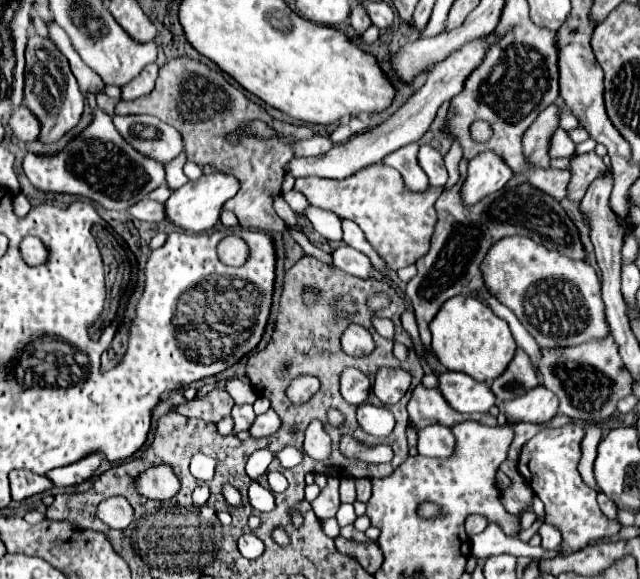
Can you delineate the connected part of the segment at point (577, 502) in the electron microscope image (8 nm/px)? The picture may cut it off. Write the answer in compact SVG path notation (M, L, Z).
M566 424L560 428L544 428L532 440L522 446L518 460L518 470L534 490L534 494L546 506L546 522L558 526L562 532L562 550L564 554L584 548L590 540L616 534L622 524L620 520L610 520L602 514L596 496L598 492L590 490L580 478L580 442L584 438L584 428L580 424Z

